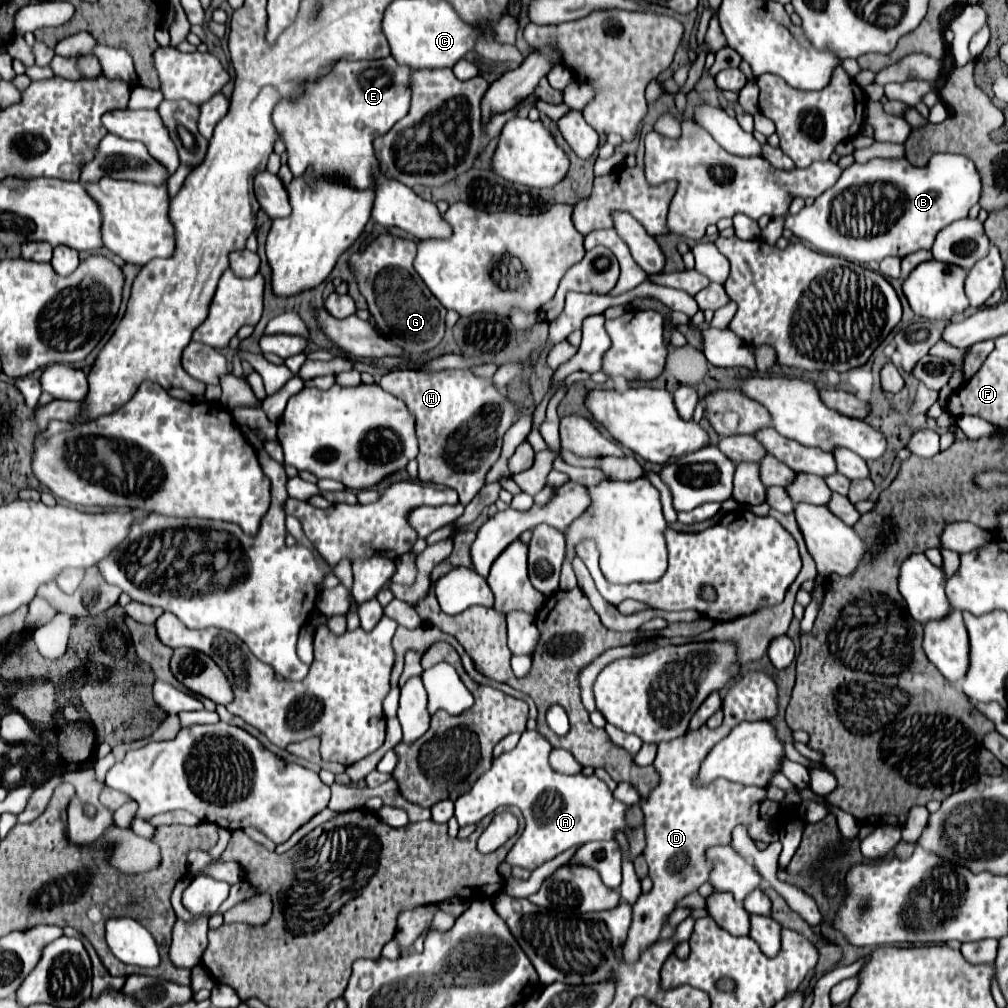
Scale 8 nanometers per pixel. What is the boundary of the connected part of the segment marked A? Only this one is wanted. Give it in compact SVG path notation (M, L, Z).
M525 731L517 743L517 747L509 753L493 759L493 765L487 773L483 773L469 793L461 795L455 801L455 817L461 827L475 825L483 819L483 809L495 809L499 805L517 805L525 817L525 829L511 847L505 857L505 863L517 865L523 869L537 869L545 861L557 857L573 845L581 845L587 841L613 839L617 829L623 829L629 837L631 859L643 853L645 839L643 827L635 831L627 831L625 811L627 805L613 799L609 787L595 775L585 777L577 775L561 775L549 767L549 755L552 746L541 733Z

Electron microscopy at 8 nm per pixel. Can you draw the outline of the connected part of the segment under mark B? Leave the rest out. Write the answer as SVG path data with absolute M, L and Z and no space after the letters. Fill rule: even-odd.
M935 153L925 167L913 167L907 159L871 159L869 163L853 163L847 167L839 181L821 193L811 205L805 205L797 215L787 215L785 227L793 231L803 243L819 253L829 253L843 257L851 263L869 263L881 261L887 255L909 255L917 249L931 249L935 235L949 223L967 217L969 209L979 201L981 181L975 165L953 153ZM869 183L885 183L899 189L897 205L881 205L881 229L873 237L845 237L835 227L831 227L831 203L833 199L847 191L849 187L861 187Z

